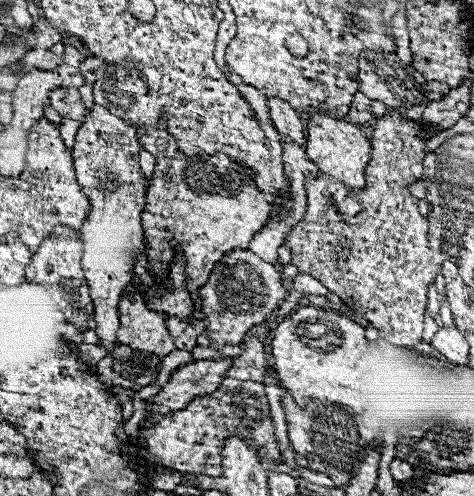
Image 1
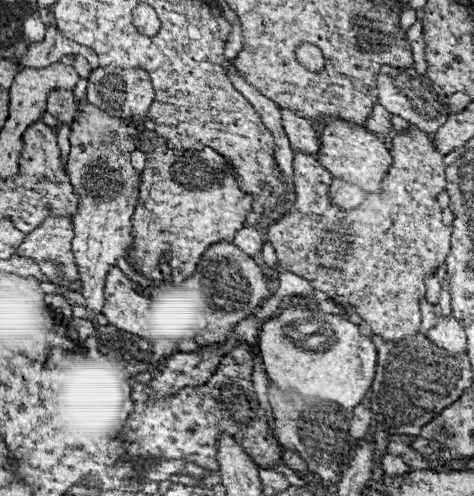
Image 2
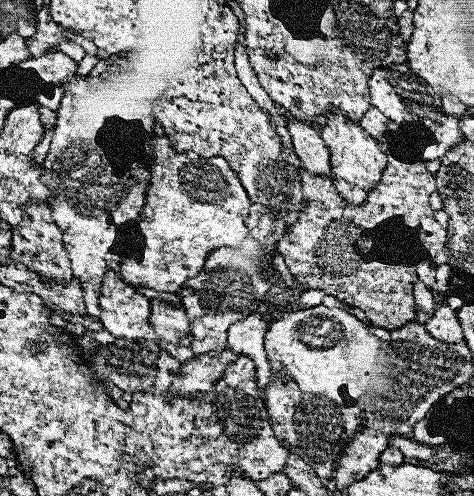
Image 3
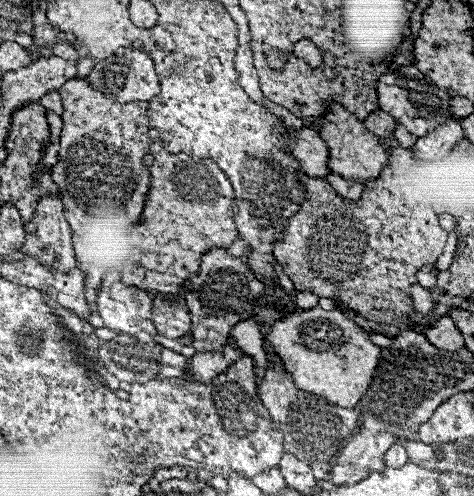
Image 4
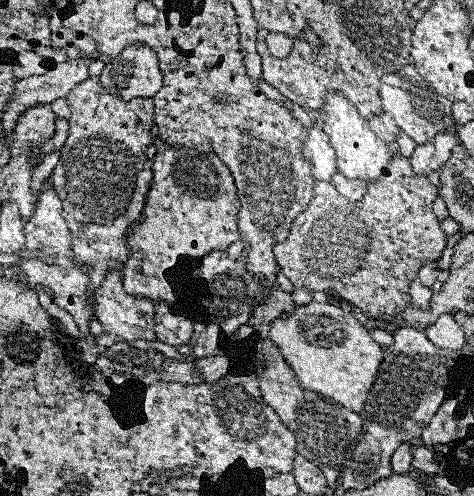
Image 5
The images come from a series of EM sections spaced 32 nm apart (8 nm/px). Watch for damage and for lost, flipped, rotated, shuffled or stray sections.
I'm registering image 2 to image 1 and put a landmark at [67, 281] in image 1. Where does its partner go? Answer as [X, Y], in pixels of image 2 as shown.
[56, 258]

